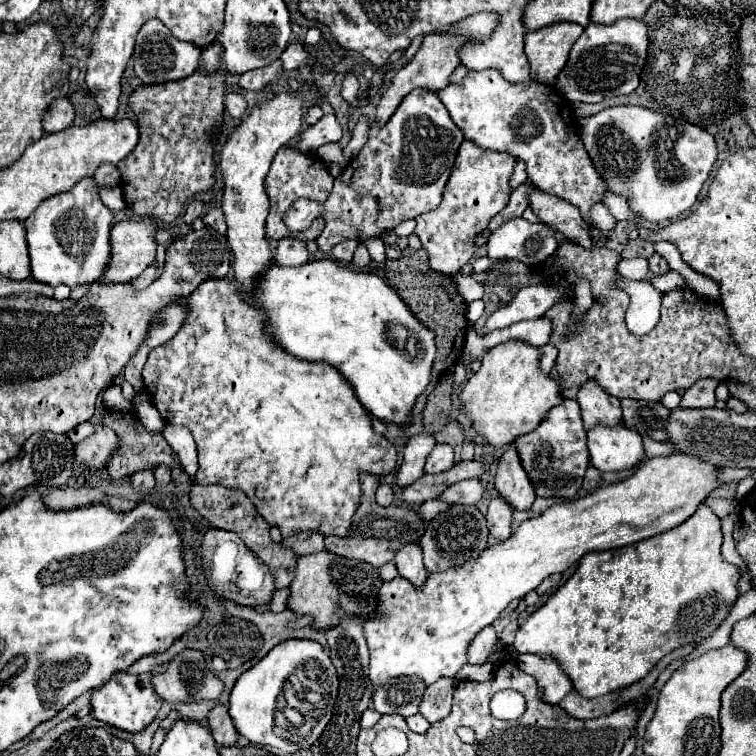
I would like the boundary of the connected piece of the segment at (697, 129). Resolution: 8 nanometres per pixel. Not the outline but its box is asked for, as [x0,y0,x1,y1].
[579,106,717,222]

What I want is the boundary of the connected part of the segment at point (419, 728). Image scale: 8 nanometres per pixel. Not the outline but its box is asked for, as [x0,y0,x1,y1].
[407,714,429,734]

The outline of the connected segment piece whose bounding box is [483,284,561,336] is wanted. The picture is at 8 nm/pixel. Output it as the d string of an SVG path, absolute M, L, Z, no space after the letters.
M539 284L539 286L523 288L515 294L515 298L507 306L501 306L497 312L493 312L493 316L483 326L483 336L487 336L493 330L507 328L521 320L541 318L545 310L549 310L559 298L561 294L551 286Z

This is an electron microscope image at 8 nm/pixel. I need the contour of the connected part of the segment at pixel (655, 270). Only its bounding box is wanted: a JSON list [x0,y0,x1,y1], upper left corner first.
[649,254,669,276]

